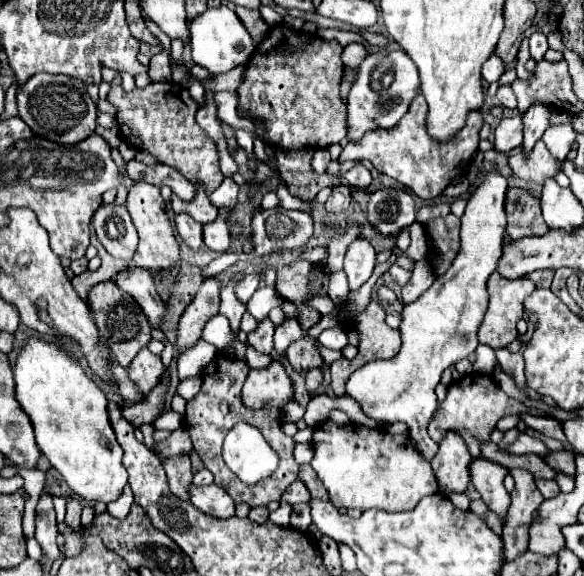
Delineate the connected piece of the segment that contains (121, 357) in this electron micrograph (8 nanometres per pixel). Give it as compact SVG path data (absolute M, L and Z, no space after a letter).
M104 281L104 283L98 283L96 287L92 287L88 293L88 301L90 301L92 315L94 315L94 321L98 325L102 343L112 351L112 355L116 357L116 361L122 367L128 367L130 361L134 359L134 355L140 349L144 349L152 339L148 317L134 303L134 299L130 299L130 295L122 295L122 291L118 291L114 281Z

